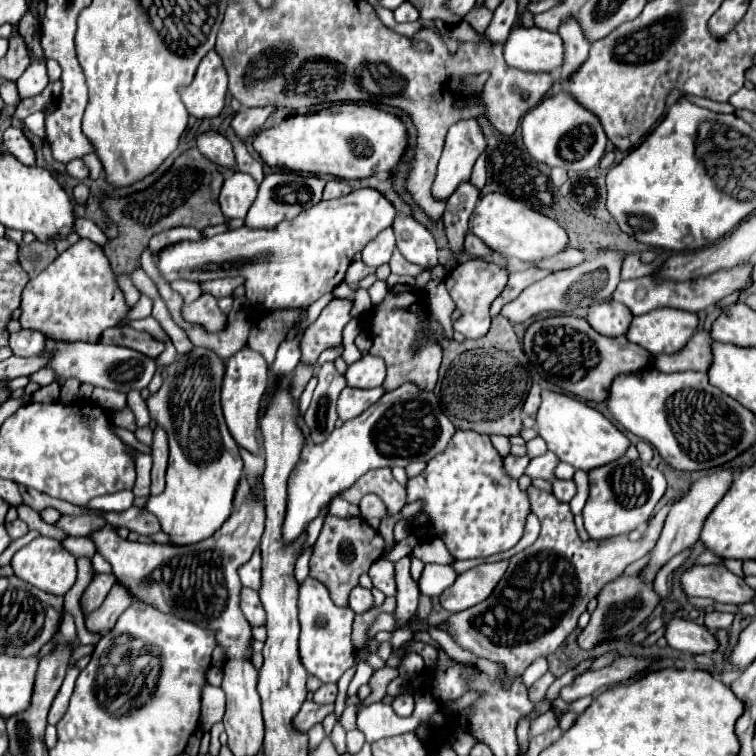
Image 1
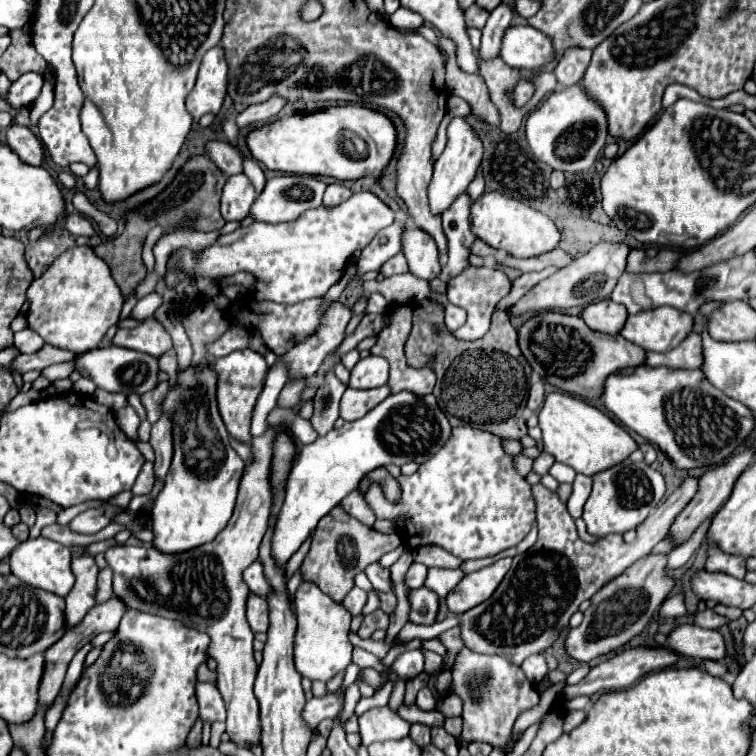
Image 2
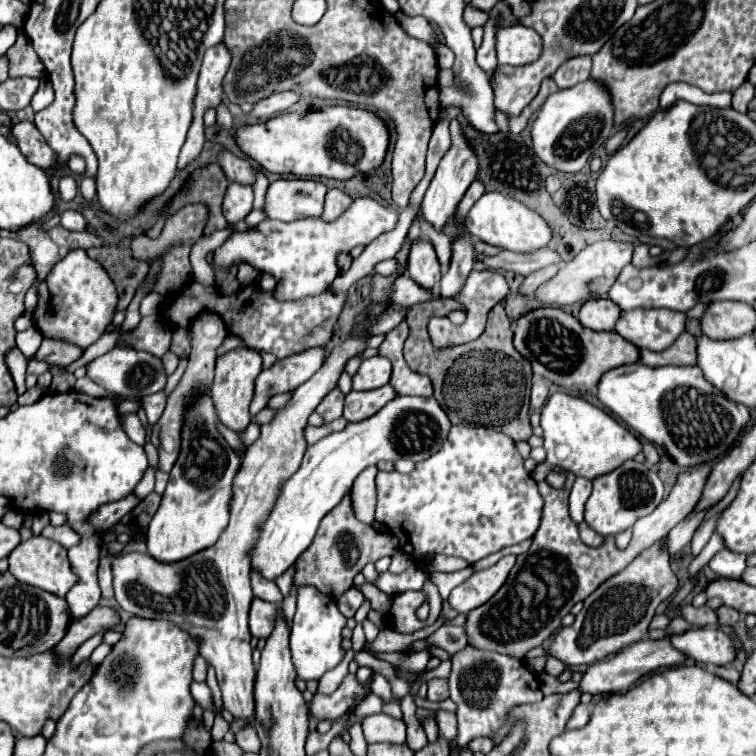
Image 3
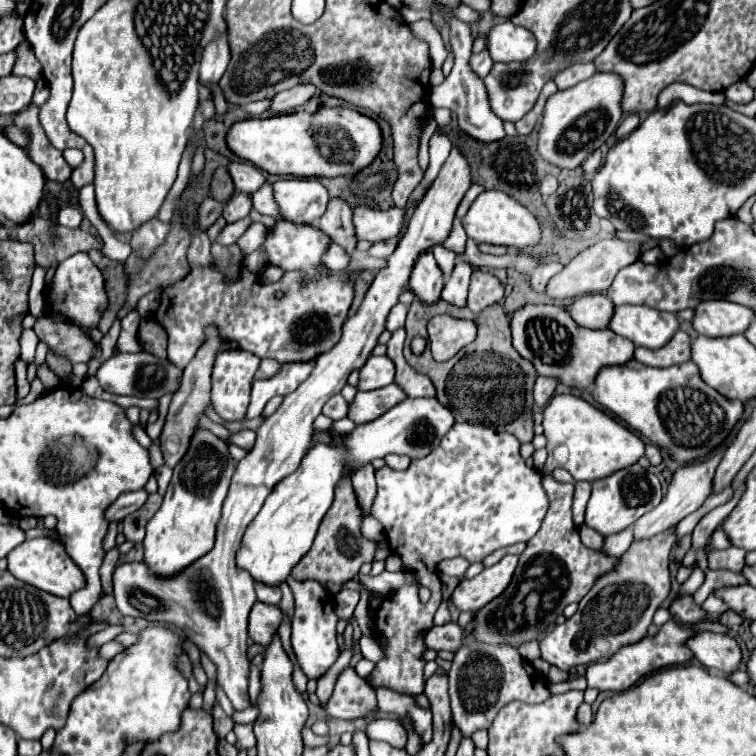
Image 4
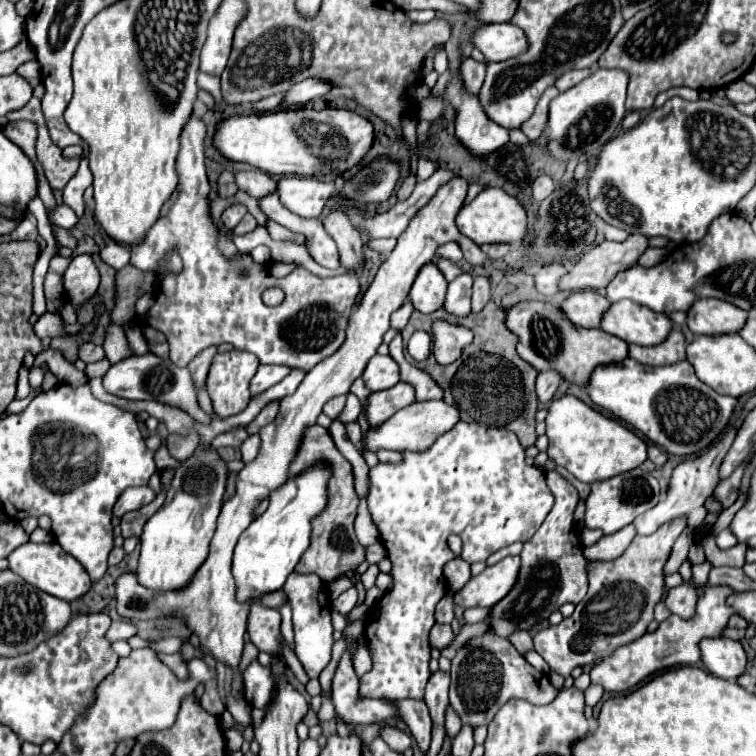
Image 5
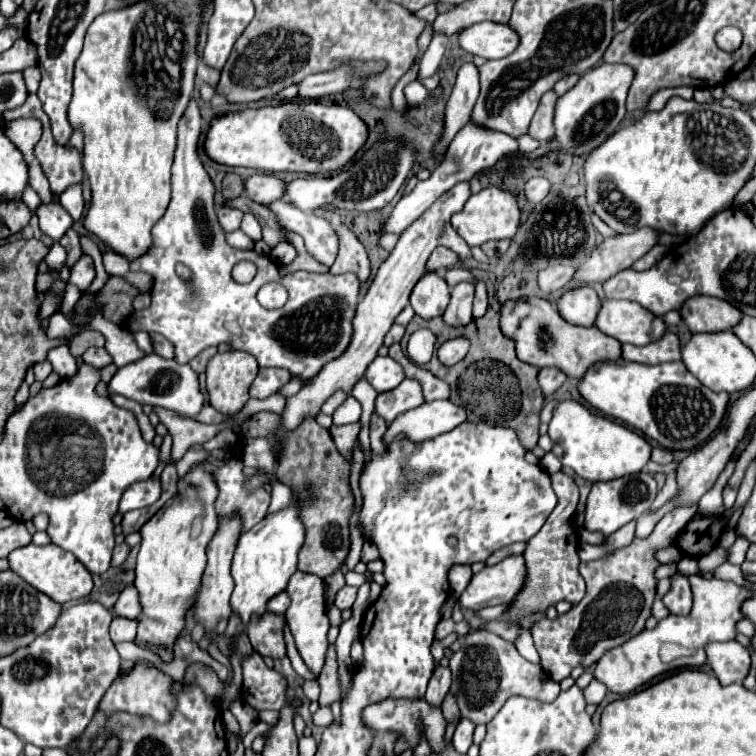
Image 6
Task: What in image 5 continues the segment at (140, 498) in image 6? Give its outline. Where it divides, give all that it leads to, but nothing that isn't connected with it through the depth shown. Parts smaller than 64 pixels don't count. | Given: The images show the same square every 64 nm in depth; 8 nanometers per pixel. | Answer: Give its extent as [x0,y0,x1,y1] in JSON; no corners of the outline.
[114,486,156,516]

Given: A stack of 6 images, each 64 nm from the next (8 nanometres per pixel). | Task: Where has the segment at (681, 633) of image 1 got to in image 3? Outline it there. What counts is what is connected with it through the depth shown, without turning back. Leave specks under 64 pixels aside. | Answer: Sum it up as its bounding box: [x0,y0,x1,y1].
[672,626,736,666]

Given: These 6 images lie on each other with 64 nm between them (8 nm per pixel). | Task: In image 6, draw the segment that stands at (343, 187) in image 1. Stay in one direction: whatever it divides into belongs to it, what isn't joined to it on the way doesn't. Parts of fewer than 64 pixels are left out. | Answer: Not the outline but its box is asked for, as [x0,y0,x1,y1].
[330,226,370,284]

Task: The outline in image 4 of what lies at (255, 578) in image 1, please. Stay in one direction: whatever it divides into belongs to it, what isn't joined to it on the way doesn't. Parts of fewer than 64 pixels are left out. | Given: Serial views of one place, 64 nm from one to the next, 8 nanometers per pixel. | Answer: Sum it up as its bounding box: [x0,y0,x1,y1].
[256,586,282,604]

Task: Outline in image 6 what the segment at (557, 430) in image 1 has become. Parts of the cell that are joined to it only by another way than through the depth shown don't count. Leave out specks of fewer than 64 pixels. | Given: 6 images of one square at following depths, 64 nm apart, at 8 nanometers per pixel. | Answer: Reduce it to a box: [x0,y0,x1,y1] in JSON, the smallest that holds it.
[548,400,652,482]

